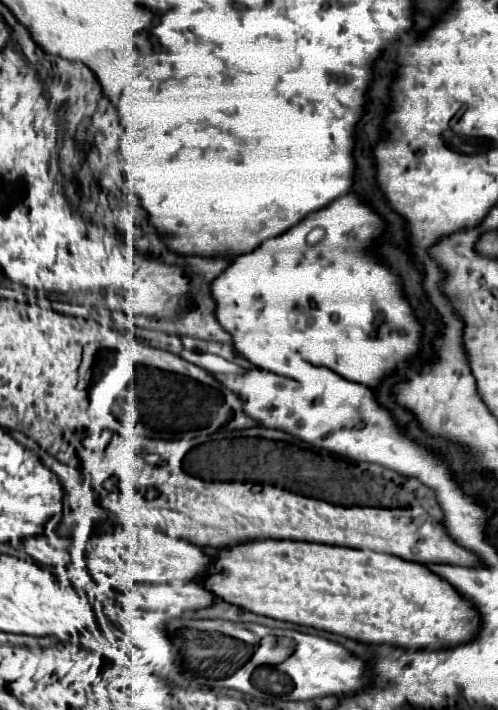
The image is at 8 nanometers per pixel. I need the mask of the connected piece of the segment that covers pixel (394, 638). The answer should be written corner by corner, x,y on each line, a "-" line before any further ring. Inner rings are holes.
254,539
220,549
210,563
212,567
208,567
208,579
200,585
208,587
212,595
258,615
326,629
354,641
388,643
404,649
442,649
460,645
472,639
478,631
478,613
470,601
454,591
452,585
430,573
424,565
404,561
388,553
304,541

